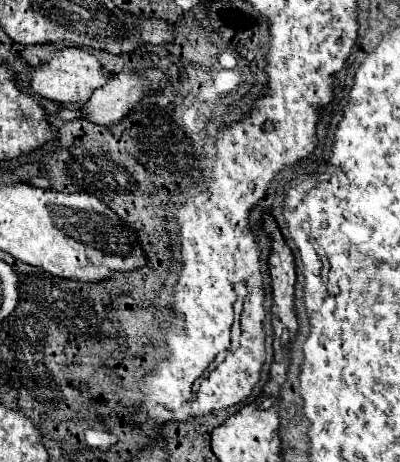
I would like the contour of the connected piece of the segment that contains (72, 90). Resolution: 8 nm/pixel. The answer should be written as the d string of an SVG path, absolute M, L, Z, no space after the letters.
M70 47L70 49L56 51L56 55L50 63L34 69L32 91L38 93L40 97L50 99L50 101L76 107L76 103L84 103L84 99L88 99L92 95L94 87L104 87L104 83L108 83L110 75L112 73L108 73L92 53L88 53L84 49Z

